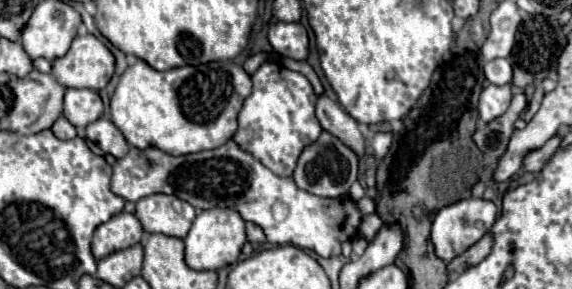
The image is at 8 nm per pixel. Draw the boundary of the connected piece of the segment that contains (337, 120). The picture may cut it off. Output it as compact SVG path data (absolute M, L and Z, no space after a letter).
M327 95L317 99L317 119L325 131L335 135L343 145L351 147L361 159L365 155L365 139L357 127L357 121Z

